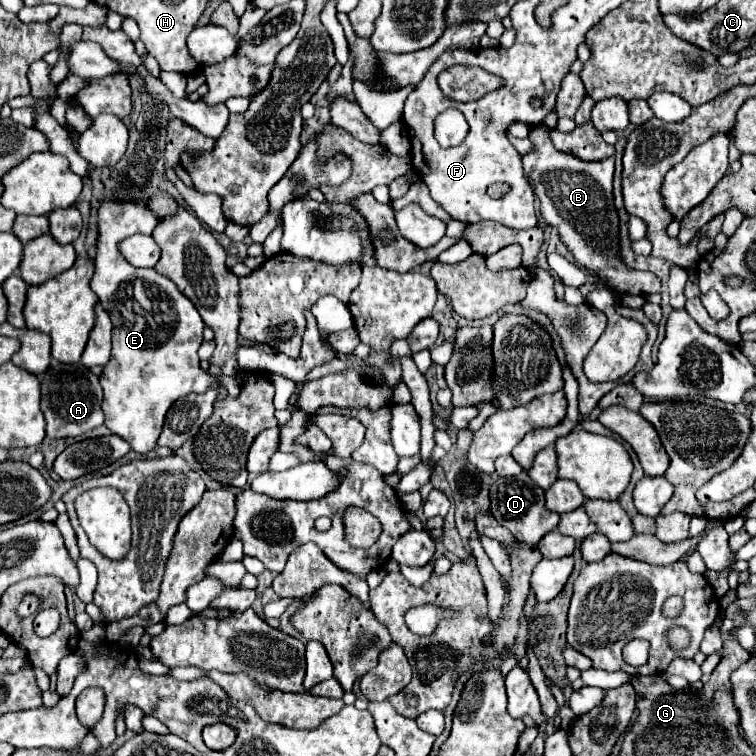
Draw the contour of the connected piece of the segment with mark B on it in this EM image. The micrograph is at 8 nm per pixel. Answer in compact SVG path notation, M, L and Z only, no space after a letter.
M539 126L529 134L533 142L533 150L523 156L523 170L533 186L535 196L541 202L541 212L547 224L557 226L561 240L567 244L569 252L573 252L575 260L595 270L599 276L607 278L607 284L589 284L579 288L583 296L587 296L595 288L611 288L615 294L635 294L649 296L661 290L661 280L651 272L629 270L619 258L619 242L617 242L617 226L619 218L613 206L613 158L601 162L583 162L571 154L555 150L551 144L547 126Z

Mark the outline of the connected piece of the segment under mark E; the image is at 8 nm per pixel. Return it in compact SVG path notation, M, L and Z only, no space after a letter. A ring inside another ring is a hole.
M103 198L103 202L99 204L97 210L97 228L99 228L99 236L97 236L97 256L95 256L95 276L91 280L91 290L99 296L103 310L109 314L111 322L113 322L113 352L111 352L111 360L103 370L101 376L101 386L105 390L103 396L103 412L105 412L105 426L121 436L125 442L129 442L131 450L139 452L139 454L147 454L149 450L153 450L157 446L157 438L161 434L163 428L163 420L167 410L171 408L171 404L181 398L187 396L191 392L205 392L214 382L219 382L224 387L228 395L237 397L240 393L240 385L237 384L235 377L229 376L212 376L205 372L199 366L199 358L197 358L197 350L203 342L203 328L205 322L199 316L195 304L180 292L175 283L164 275L159 274L154 268L137 268L132 266L123 258L123 254L119 252L119 242L141 232L141 234L151 234L157 226L157 216L151 212L151 208L147 204L143 204L143 200L113 200L113 198ZM135 280L143 280L145 290L155 290L159 288L161 296L155 292L149 292L149 300L151 304L155 300L163 300L157 310L145 312L139 302L135 302L133 298L133 286Z

